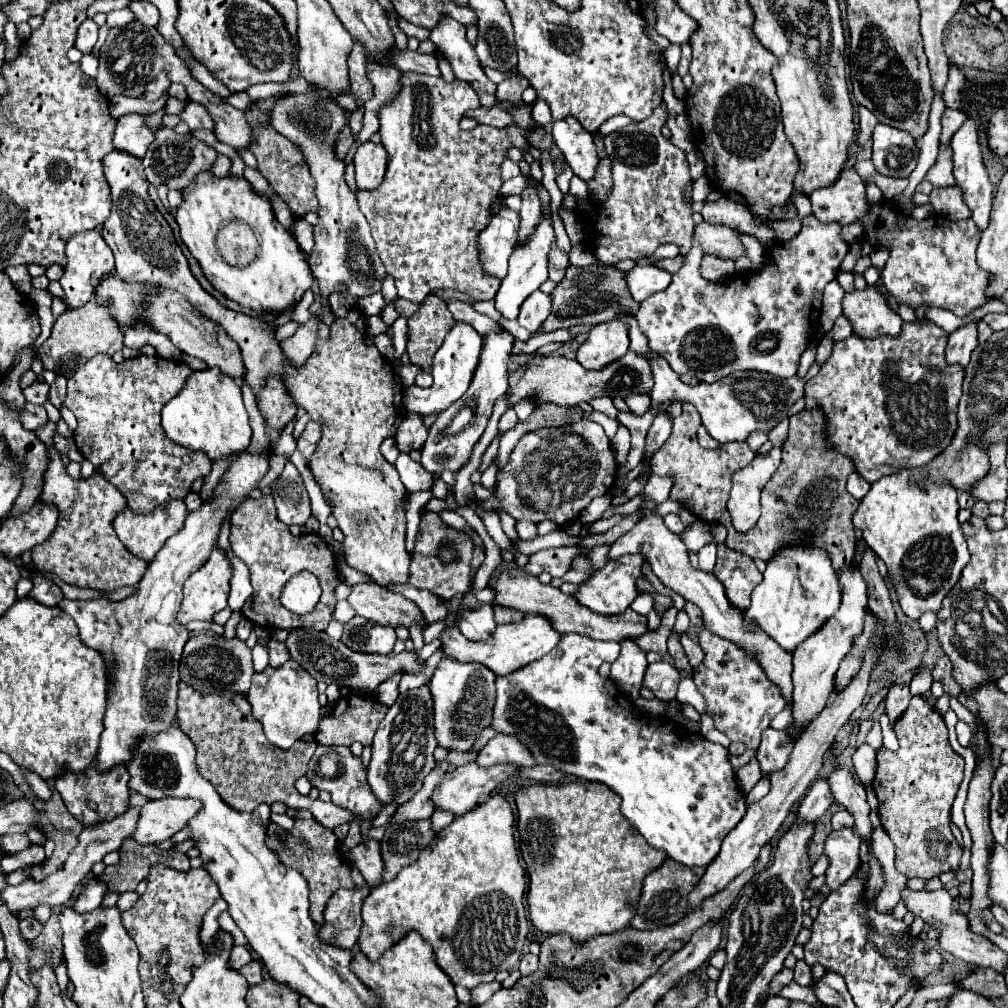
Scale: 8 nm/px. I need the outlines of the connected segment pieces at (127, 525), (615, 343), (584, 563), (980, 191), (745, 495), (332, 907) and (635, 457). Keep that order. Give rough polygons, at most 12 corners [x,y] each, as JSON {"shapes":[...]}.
{"shapes":[[[183,500],[149,514],[125,508],[115,532],[129,552],[151,562],[183,528]],[[621,320],[591,328],[577,350],[587,370],[605,368],[629,350]],[[577,558],[573,568],[562,578],[553,578],[551,585],[564,582],[581,584],[593,570],[589,560]],[[971,118],[951,142],[953,174],[973,222],[989,224],[989,182]],[[781,448],[757,454],[733,474],[727,510],[735,530],[759,518],[761,488],[781,462]],[[367,886],[337,890],[319,938],[351,950]],[[655,410],[645,416],[617,412],[617,420],[631,432],[627,466],[643,458],[647,431]]]}

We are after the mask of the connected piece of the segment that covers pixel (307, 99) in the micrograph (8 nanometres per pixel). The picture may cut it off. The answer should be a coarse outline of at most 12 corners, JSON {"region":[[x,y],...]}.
{"region":[[289,92],[273,128],[313,172],[309,254],[321,304],[363,298],[387,276],[333,152],[345,92]]}

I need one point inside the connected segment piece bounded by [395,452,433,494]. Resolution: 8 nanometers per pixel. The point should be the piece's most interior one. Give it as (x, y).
(414, 478)

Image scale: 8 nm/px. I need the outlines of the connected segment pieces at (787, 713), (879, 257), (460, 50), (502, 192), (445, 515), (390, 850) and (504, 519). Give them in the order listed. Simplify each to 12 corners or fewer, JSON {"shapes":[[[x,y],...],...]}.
{"shapes":[[[787,706],[771,720],[771,728],[785,730],[791,722],[791,710]],[[887,248],[870,254],[871,264],[881,273],[888,257]],[[445,16],[431,42],[483,106],[495,106],[493,84],[465,38],[465,26]],[[525,176],[503,183],[499,196],[519,195],[527,185]],[[454,511],[439,513],[449,526],[468,532],[475,544],[484,548],[480,536]],[[431,820],[389,824],[381,838],[385,882],[433,838]],[[497,512],[501,518],[503,532],[511,540],[515,534],[515,520],[507,512]]]}

